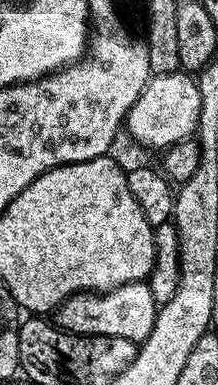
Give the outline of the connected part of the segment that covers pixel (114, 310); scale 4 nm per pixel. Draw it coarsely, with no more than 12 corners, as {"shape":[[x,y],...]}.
{"shape":[[137,282],[77,292],[54,323],[80,336],[126,338],[139,346],[158,305]]}

